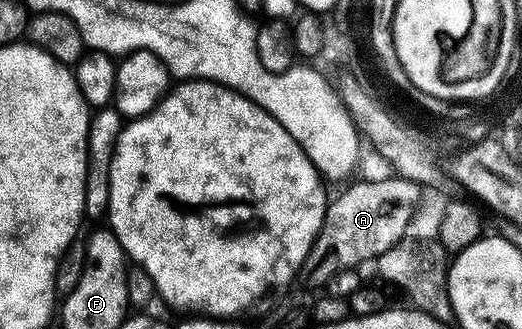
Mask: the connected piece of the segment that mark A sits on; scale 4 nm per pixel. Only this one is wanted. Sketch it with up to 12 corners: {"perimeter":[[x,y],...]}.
{"perimeter":[[355,181],[328,202],[299,268],[324,288],[405,237],[406,181]]}

